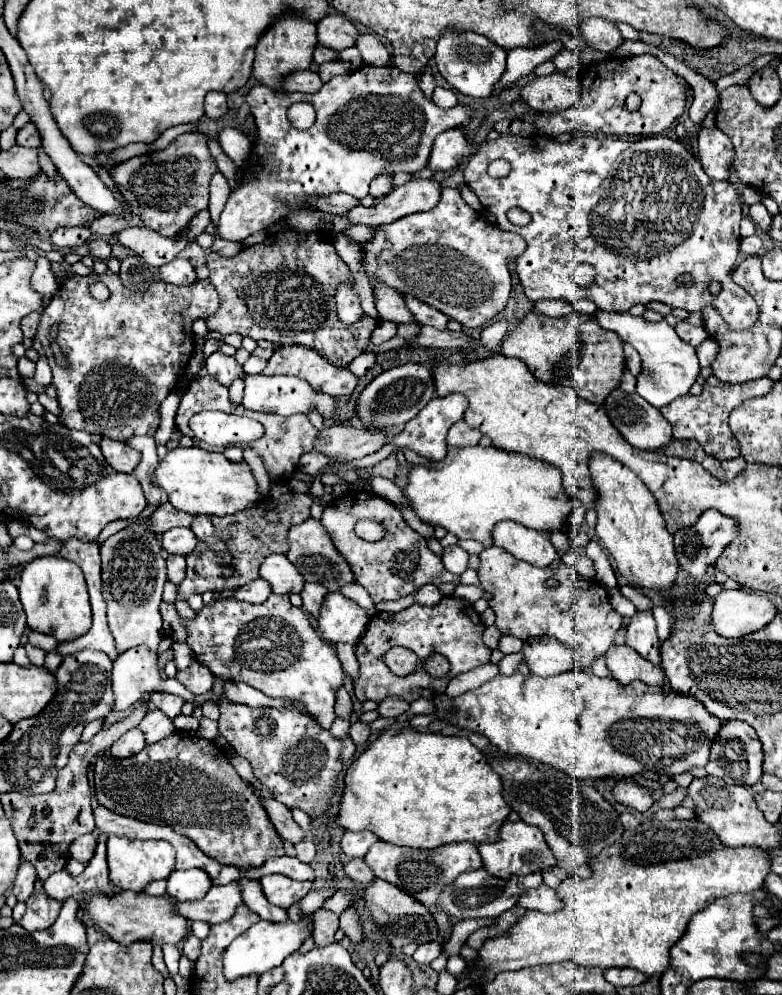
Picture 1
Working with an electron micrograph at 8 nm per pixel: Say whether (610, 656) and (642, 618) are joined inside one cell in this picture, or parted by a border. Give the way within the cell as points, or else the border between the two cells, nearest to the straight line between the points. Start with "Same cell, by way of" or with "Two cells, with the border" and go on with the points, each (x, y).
Two cells, with the border (627, 644), (630, 647), (632, 647), (632, 649), (635, 649), (646, 661), (649, 661), (654, 665), (659, 665)

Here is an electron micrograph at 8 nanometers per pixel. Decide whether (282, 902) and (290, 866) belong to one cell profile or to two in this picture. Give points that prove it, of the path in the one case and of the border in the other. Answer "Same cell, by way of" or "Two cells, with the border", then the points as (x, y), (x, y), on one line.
Two cells, with the border (259, 880), (262, 877), (264, 877), (264, 875), (280, 874), (285, 875), (290, 879), (312, 882)

